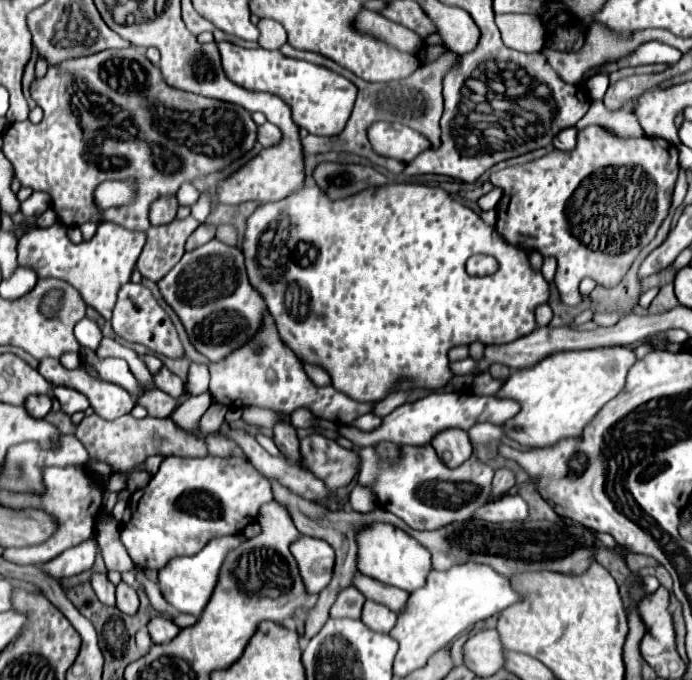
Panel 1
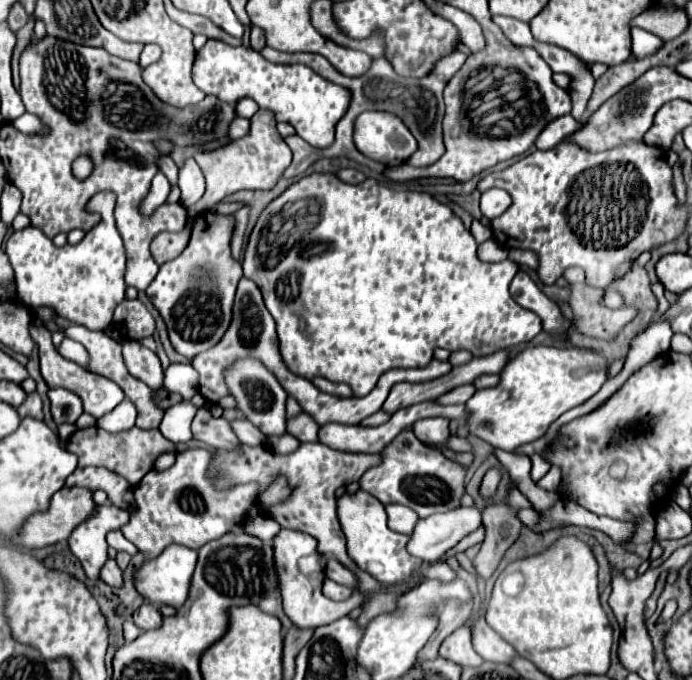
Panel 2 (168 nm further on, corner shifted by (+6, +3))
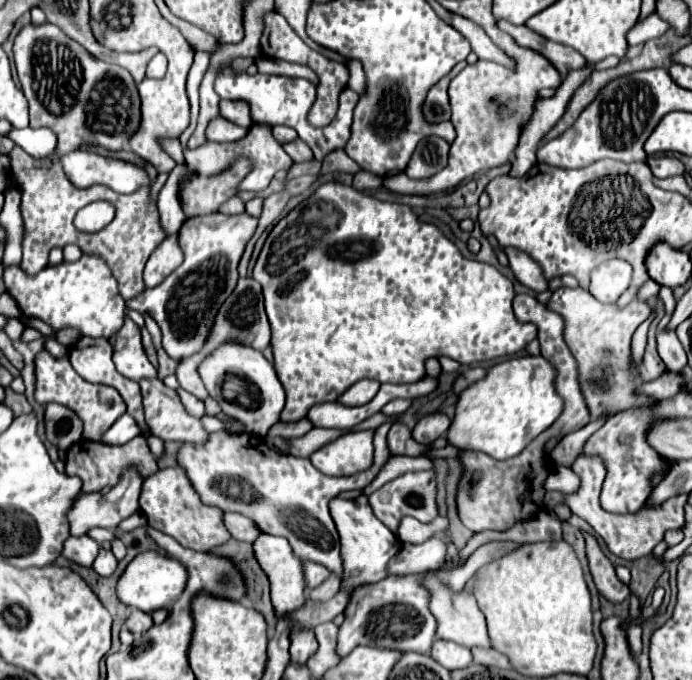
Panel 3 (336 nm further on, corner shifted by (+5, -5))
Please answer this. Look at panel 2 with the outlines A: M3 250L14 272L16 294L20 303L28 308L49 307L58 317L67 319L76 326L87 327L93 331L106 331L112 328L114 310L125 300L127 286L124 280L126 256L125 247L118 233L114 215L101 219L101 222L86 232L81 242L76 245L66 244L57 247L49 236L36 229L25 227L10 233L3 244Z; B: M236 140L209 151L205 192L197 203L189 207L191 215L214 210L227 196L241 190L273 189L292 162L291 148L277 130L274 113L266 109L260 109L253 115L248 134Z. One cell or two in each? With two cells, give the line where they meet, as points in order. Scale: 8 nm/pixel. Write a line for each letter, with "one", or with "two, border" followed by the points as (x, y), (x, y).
A: one
B: one

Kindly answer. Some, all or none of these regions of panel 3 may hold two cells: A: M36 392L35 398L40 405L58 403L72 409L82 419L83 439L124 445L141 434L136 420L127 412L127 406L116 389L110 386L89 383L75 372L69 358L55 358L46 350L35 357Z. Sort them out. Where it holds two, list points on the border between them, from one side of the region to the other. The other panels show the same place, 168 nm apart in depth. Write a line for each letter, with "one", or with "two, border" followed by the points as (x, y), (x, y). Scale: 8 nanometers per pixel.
A: two, border (126, 412), (100, 436), (101, 441)

